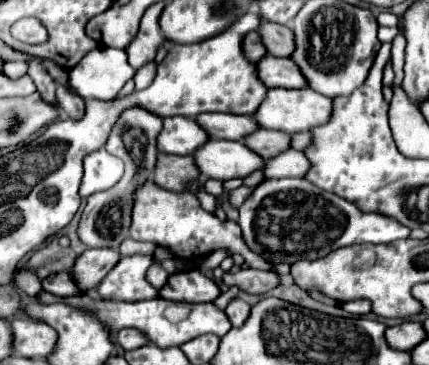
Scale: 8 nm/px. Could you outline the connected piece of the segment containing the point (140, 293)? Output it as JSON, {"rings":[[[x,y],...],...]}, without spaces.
{"rings":[[[150,254],[124,256],[100,282],[98,296],[108,300],[146,300],[158,298],[158,288],[146,280],[146,272],[152,266],[154,258]]]}

